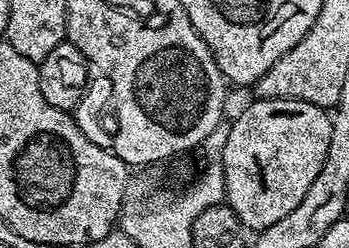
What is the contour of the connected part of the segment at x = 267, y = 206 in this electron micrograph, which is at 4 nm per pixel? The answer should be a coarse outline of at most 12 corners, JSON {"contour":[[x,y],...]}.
{"contour":[[253,102],[222,148],[226,203],[259,231],[306,199],[332,119]]}

